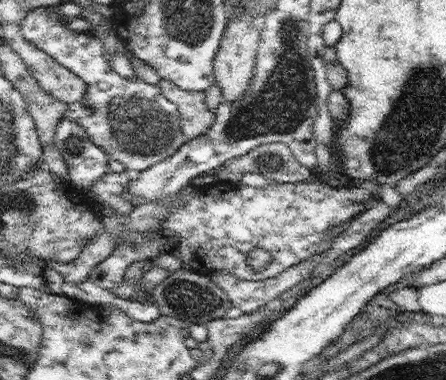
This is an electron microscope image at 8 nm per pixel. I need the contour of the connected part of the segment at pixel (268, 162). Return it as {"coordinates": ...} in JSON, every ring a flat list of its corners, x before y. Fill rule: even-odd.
{"coordinates":[[282,142,261,144,243,156,232,158,211,178,239,183,246,172,257,172,277,183,308,182,311,178,311,169,303,166]]}

